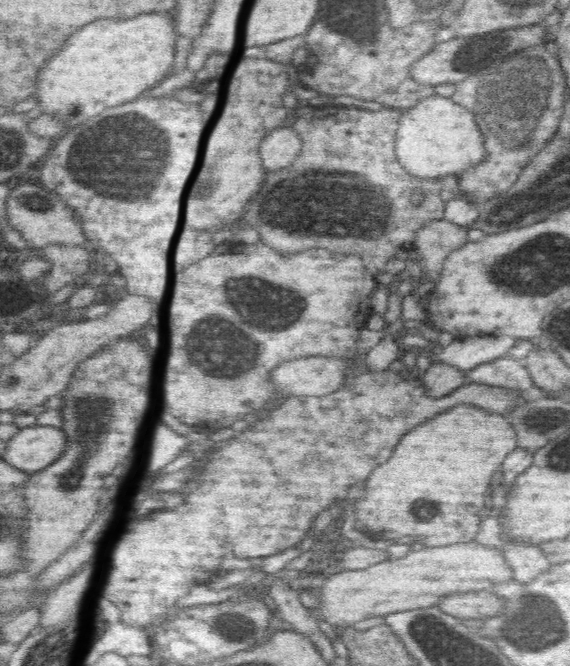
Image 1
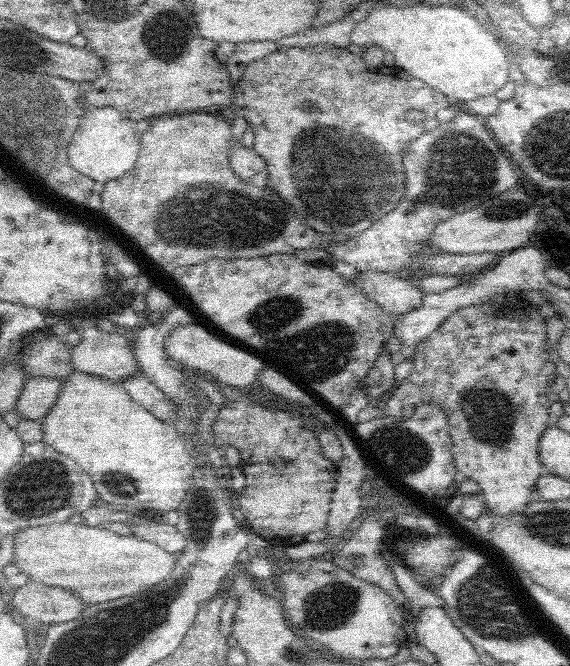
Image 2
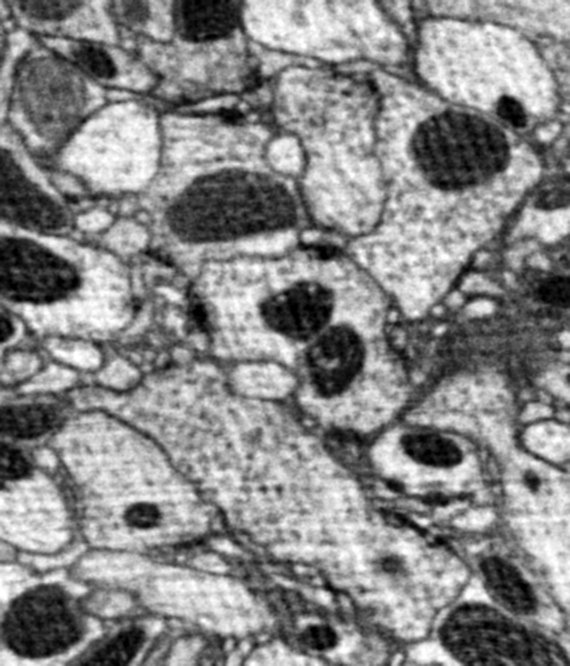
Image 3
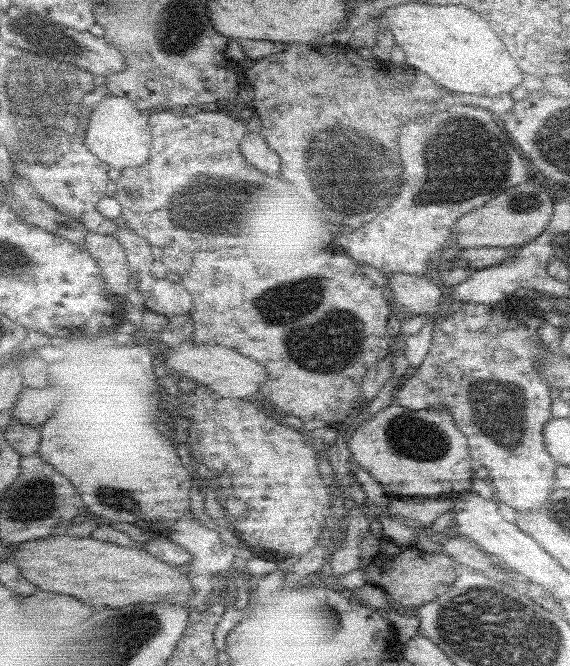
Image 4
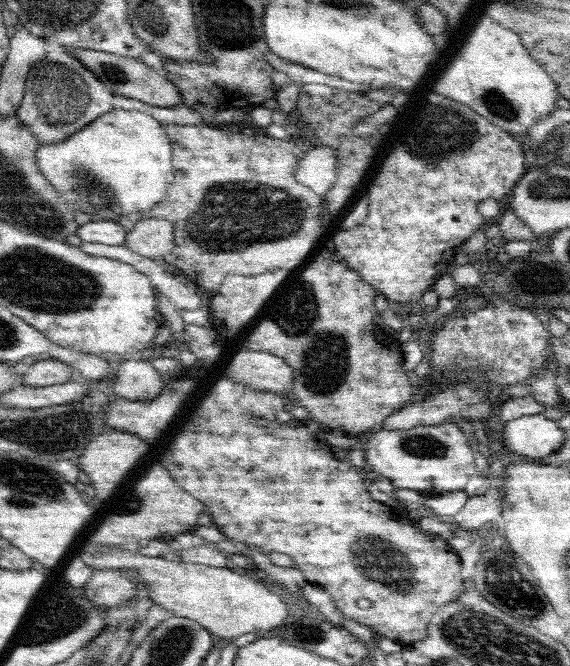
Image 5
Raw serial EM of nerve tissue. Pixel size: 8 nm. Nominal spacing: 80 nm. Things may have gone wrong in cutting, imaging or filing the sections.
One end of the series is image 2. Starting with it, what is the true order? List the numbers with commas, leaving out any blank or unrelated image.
2, 4, 1, 3, 5

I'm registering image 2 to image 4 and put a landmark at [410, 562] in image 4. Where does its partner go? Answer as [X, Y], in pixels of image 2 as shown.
[427, 542]

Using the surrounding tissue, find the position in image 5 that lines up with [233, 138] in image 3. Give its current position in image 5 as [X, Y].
[250, 150]

